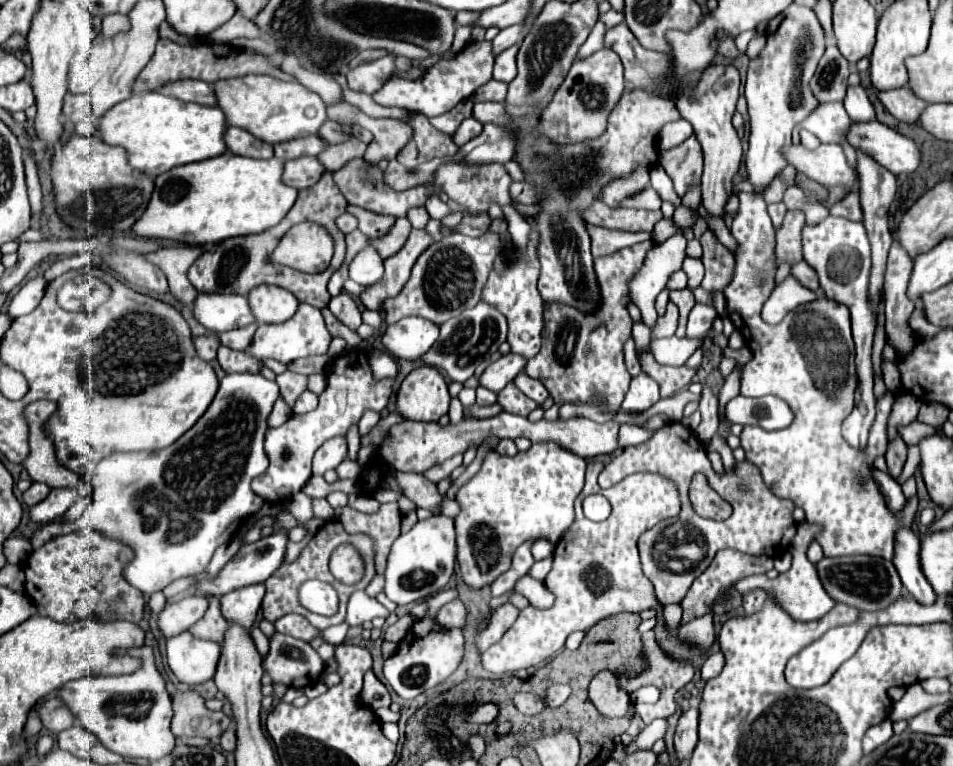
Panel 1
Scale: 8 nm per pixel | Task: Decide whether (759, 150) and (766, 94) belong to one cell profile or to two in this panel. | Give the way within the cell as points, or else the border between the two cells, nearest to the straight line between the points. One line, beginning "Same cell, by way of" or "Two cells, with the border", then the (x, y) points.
Same cell, by way of (762, 121)

